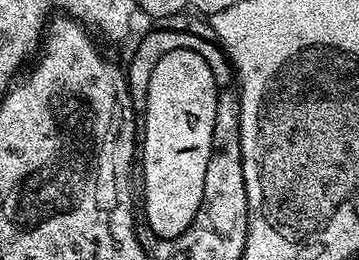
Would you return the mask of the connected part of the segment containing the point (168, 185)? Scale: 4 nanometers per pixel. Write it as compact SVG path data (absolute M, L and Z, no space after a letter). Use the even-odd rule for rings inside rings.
M174 50L154 66L142 116L143 220L156 237L177 237L190 227L202 203L206 163L212 154L218 88L202 55Z

